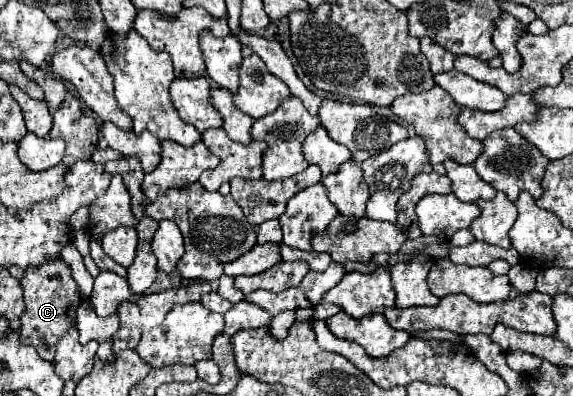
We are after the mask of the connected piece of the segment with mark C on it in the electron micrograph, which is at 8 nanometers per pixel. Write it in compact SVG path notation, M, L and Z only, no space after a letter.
M54 258L44 266L28 268L20 282L24 288L26 302L26 312L20 320L20 342L34 346L44 360L52 362L56 356L56 342L64 336L64 332L68 332L76 324L76 310L82 302L80 288L72 278L70 266L62 258Z

